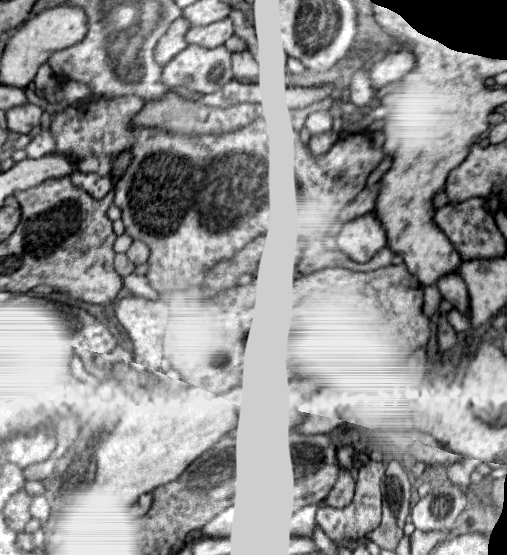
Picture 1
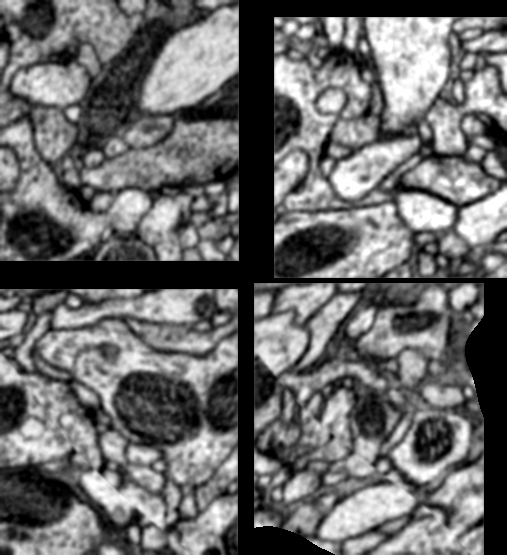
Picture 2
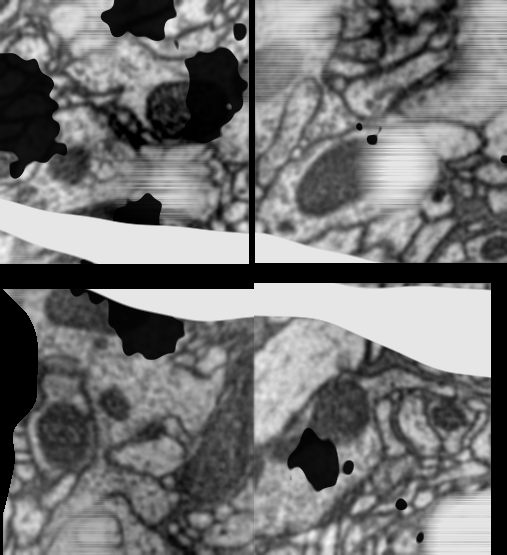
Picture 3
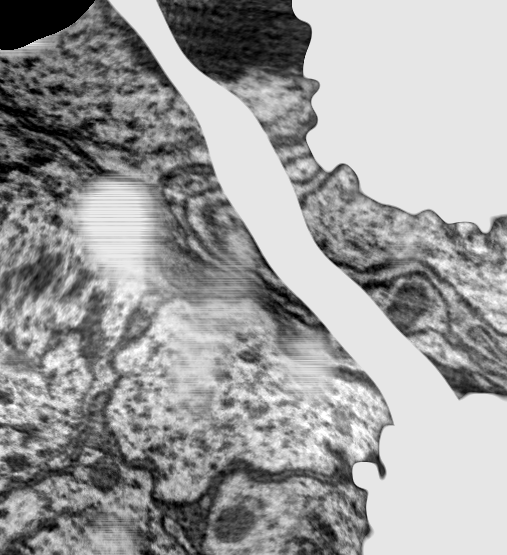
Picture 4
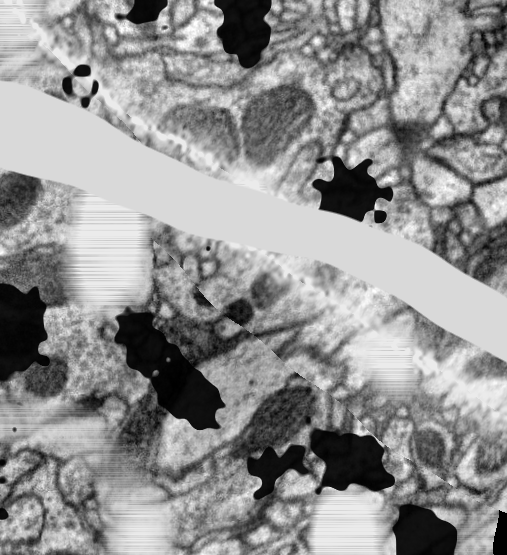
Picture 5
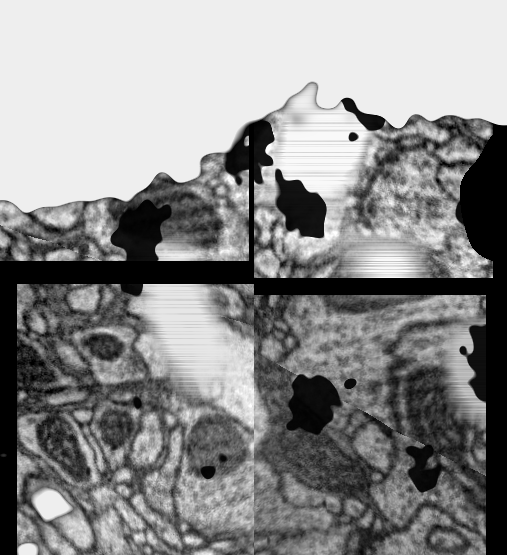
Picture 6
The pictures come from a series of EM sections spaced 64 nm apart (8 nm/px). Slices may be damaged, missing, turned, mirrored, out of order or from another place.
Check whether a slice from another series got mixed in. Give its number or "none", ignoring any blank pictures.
4

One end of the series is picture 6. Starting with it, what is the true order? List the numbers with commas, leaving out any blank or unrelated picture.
6, 3, 2, 5, 1

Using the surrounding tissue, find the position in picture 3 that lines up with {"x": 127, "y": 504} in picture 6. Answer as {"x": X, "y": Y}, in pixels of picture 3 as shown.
{"x": 432, "y": 474}

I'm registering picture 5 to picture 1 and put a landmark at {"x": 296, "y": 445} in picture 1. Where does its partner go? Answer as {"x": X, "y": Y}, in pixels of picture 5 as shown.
{"x": 289, "y": 392}

